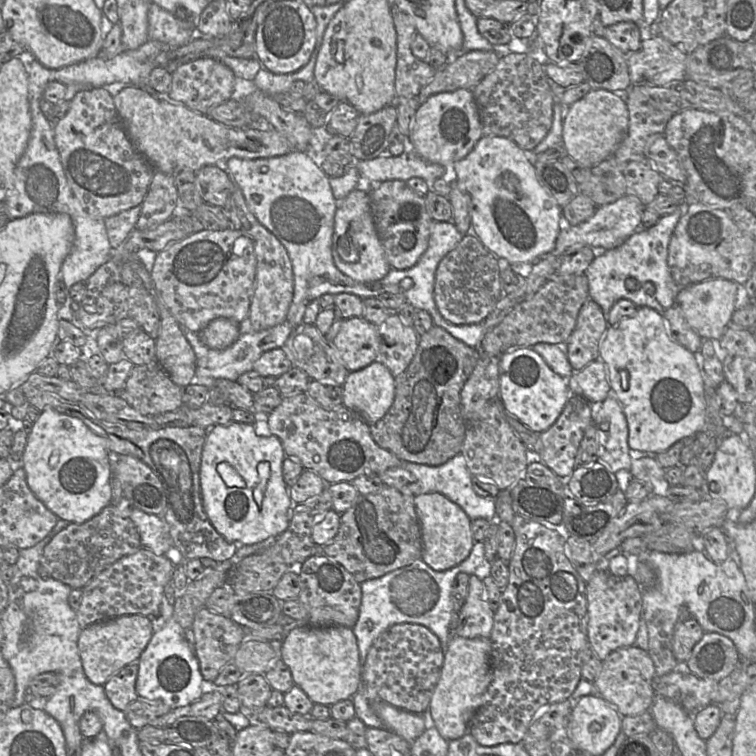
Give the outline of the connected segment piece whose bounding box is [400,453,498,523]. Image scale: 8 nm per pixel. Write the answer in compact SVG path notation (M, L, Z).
M462 453L455 455L439 466L428 466L403 461L400 468L406 469L416 477L423 493L437 492L446 496L452 502L459 505L471 520L483 518L489 523L493 521L498 522L496 517L496 499L493 497L482 497L475 493L472 487L474 477L469 472Z

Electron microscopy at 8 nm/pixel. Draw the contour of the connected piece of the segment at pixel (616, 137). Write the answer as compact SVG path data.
M592 89L566 108L562 137L564 154L579 166L592 168L613 156L626 136L628 124L629 113L623 95L604 89Z

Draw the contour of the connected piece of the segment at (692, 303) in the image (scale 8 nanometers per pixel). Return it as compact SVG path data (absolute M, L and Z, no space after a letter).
M722 278L708 279L681 288L676 305L680 307L687 323L703 340L717 341L731 324L731 318L737 308L738 284Z

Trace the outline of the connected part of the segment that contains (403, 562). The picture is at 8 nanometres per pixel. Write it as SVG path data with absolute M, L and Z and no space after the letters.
M383 486L375 493L359 495L353 505L340 516L336 536L325 546L322 553L341 564L358 583L381 577L393 570L408 566L422 558L422 533L416 513L415 496L393 487Z

